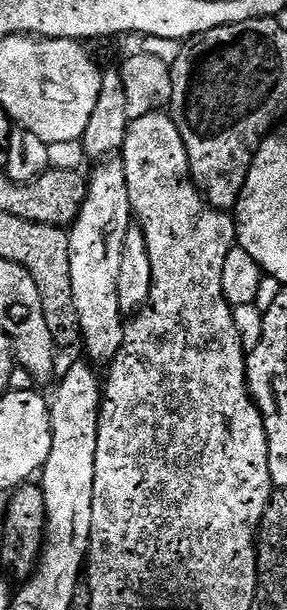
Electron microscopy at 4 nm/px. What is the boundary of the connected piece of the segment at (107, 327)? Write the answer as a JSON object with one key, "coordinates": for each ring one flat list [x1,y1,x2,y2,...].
{"coordinates":[[112,157,107,161,100,161,95,164,96,172,90,175,88,179,88,196,86,201,82,205,82,209,75,223,71,224,68,231,68,240,70,241,70,277,72,284,74,285,74,307,78,309,78,321,80,322,80,329,82,332,83,346,88,346,88,351,96,359,105,359,105,361,111,361,115,359,117,353,120,351,120,346,124,340,124,328,126,326,125,316,120,309,120,302,118,301,118,273,122,270,122,249,126,245,126,233,134,225,134,212,132,209,132,202,130,201,130,193,128,192,128,186,126,185,126,169,124,168,123,158]]}

